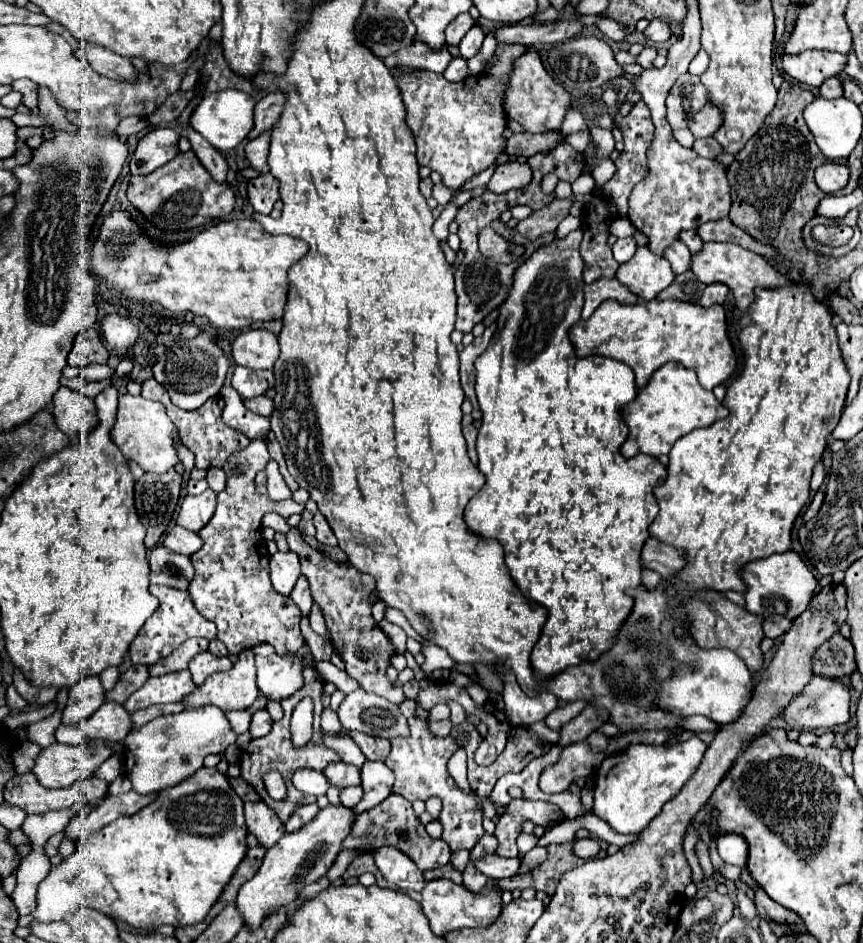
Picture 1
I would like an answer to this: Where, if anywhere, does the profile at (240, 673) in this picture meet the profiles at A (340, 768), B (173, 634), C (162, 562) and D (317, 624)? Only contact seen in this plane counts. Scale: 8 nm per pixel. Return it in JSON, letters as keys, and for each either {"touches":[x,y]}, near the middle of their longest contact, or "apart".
{"A":"apart","B":"apart","C":"apart","D":"apart"}

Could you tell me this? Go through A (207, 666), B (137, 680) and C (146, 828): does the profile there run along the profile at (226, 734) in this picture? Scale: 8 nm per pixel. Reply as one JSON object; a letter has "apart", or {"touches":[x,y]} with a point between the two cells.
{"A":"apart","B":"apart","C":{"touches":[181,781]}}

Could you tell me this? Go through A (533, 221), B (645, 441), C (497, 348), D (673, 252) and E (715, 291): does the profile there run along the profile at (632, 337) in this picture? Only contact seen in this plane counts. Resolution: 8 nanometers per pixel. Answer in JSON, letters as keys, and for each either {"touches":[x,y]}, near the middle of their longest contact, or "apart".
{"A":"apart","B":{"touches":[682,365]},"C":{"touches":[599,355]},"D":"apart","E":{"touches":[710,306]}}

